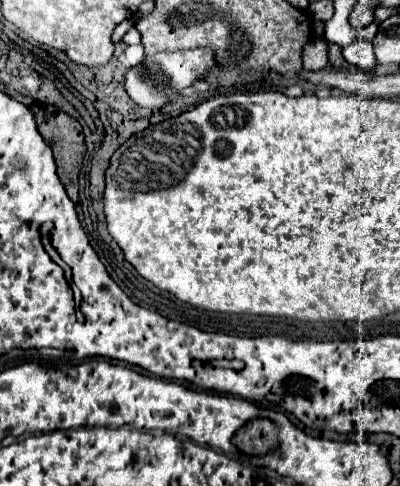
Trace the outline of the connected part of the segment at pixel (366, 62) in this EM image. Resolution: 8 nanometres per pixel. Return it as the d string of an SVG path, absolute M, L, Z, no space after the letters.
M356 38L356 42L352 42L350 46L346 46L342 50L342 56L350 64L354 64L354 66L358 66L362 70L374 70L374 66L376 66L376 56L374 56L372 42L366 42L362 38Z

